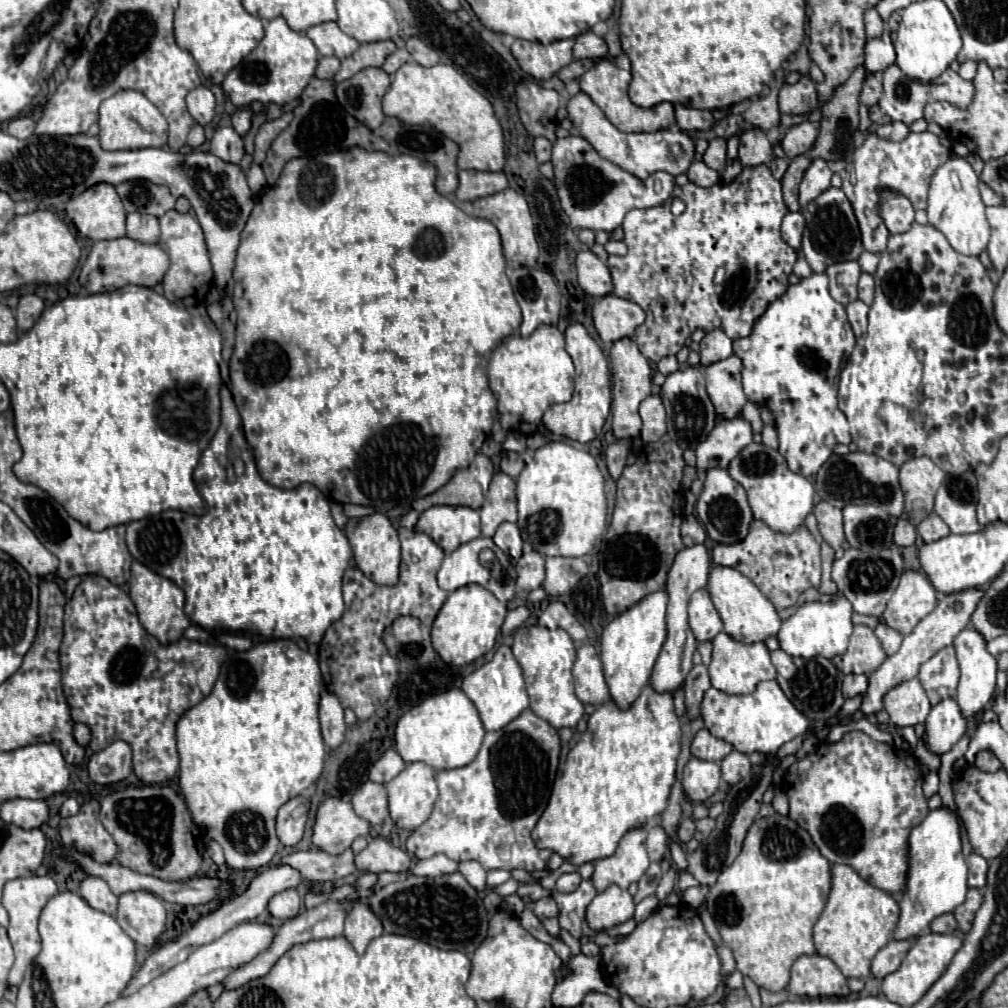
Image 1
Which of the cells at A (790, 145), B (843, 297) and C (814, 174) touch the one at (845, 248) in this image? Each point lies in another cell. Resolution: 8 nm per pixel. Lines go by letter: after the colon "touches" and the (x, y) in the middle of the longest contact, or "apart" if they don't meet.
A: apart
B: touches (839, 261)
C: touches (816, 197)

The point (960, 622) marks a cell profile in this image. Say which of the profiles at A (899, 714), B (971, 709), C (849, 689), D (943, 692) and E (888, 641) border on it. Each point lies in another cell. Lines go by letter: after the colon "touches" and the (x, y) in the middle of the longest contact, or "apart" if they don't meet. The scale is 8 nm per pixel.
A: touches (893, 687)
B: touches (959, 633)
C: touches (867, 685)
D: touches (931, 657)
E: touches (898, 649)

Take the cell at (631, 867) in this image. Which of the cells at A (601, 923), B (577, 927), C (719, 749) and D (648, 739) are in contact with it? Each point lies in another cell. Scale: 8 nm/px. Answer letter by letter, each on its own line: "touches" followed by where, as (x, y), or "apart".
A: touches (613, 884)
B: touches (594, 885)
C: apart
D: touches (619, 842)

